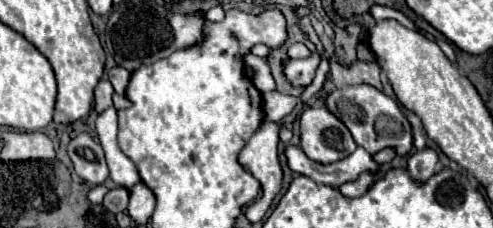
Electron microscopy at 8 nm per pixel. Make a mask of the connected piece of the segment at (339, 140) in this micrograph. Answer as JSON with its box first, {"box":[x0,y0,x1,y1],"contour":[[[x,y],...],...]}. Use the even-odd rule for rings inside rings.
{"box":[300,108,356,162],"contour":[[[306,108],[300,116],[300,144],[310,160],[338,162],[356,150],[348,128],[324,108]]]}

